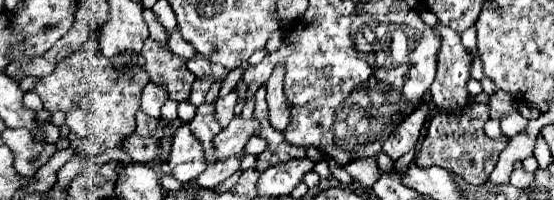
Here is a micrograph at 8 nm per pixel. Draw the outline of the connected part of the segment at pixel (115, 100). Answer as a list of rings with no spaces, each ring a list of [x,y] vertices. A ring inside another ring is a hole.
[[[75,51],[71,57],[57,63],[55,71],[37,81],[35,93],[41,97],[43,107],[51,113],[69,111],[69,107],[81,107],[87,111],[87,137],[77,137],[71,141],[73,153],[93,159],[95,155],[105,153],[111,147],[121,147],[121,143],[135,131],[135,113],[139,109],[141,91],[149,81],[147,71],[141,67],[125,69],[125,63],[131,55],[119,55],[119,67],[113,59],[103,57],[99,51]]]

